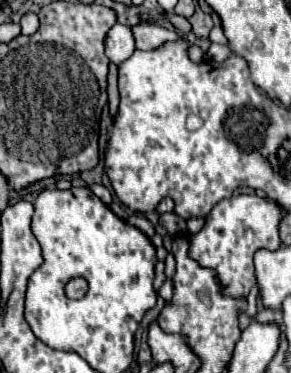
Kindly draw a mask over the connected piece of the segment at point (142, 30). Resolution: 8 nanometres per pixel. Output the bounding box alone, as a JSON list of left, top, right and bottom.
[131,25,177,49]

